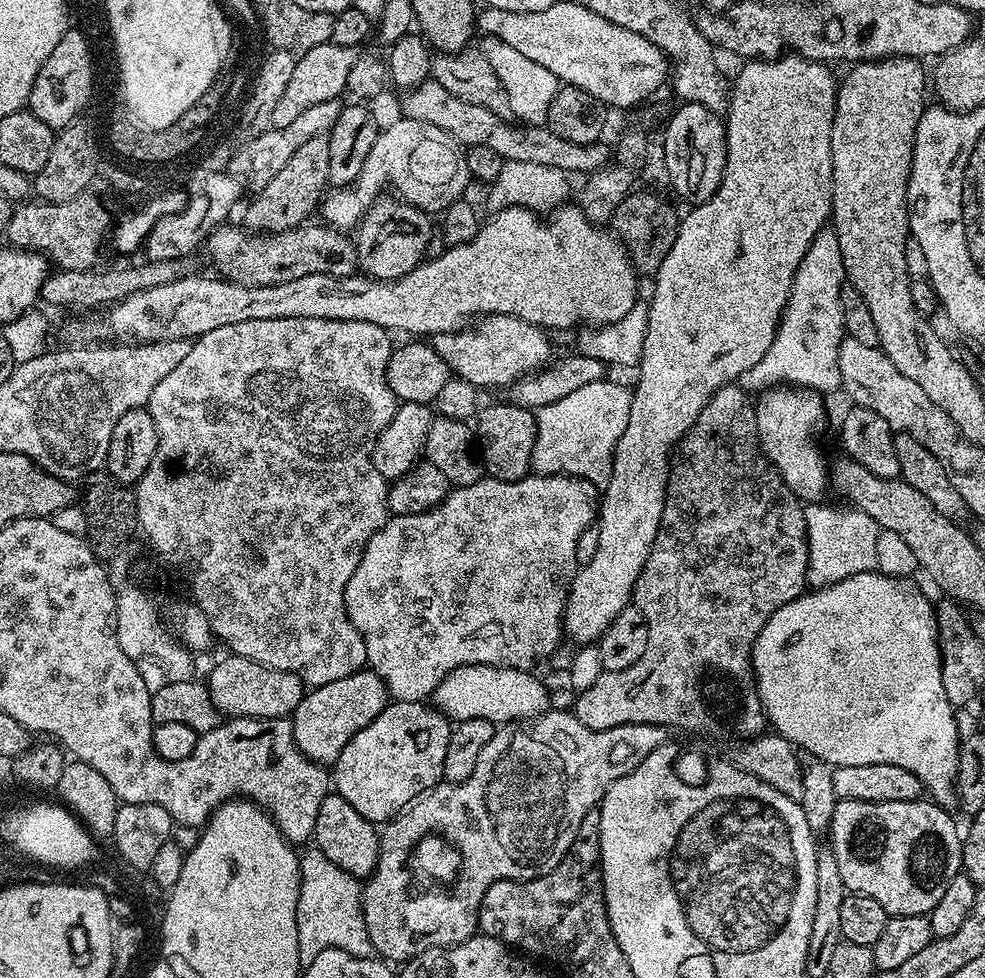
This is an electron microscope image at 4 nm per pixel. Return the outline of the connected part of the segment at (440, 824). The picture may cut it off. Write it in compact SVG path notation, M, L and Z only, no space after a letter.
M549 710L543 716L535 717L531 722L513 722L507 726L497 727L490 742L486 742L485 748L482 749L482 754L478 757L478 766L474 766L474 774L470 774L470 778L466 778L460 784L441 782L434 785L429 792L413 800L399 816L393 816L383 825L380 832L380 857L376 863L376 871L367 877L362 888L364 921L373 949L385 961L407 962L416 956L421 956L423 952L429 952L431 948L453 948L455 944L466 942L470 937L477 935L480 926L480 903L486 890L490 890L490 886L494 886L494 882L499 880L533 880L550 874L550 870L554 870L554 866L562 862L566 850L570 850L578 834L578 826L582 826L582 818L586 818L586 814L594 811L603 800L609 786L618 782L618 778L633 772L651 752L658 750L658 746L665 743L665 740L665 729L659 728L656 724L627 724L614 726L605 732L595 732L582 726L582 722L578 722L578 718L571 711Z

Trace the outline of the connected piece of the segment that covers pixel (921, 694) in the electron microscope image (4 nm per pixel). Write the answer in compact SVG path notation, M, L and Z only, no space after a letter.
M879 570L854 574L837 584L827 584L825 588L805 591L794 602L783 604L773 616L762 626L758 638L752 647L752 674L756 678L756 692L764 707L764 714L769 725L774 727L775 735L786 738L789 744L797 749L814 754L830 765L866 766L867 764L885 764L886 766L902 766L902 770L910 770L910 774L918 774L925 793L940 807L949 810L957 807L956 771L960 757L962 731L956 725L957 709L946 698L946 690L942 686L942 670L940 669L940 642L936 635L936 609L933 601L928 601L918 589L912 585L911 579L903 576L887 576Z

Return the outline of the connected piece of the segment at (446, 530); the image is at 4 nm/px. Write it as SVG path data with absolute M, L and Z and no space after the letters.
M529 474L514 482L482 478L470 486L453 487L437 508L431 508L422 514L392 516L387 520L364 547L358 570L354 570L350 582L346 582L344 605L350 622L354 622L358 634L362 634L362 642L366 642L367 667L376 672L378 678L382 678L389 697L393 701L427 701L438 685L462 666L485 664L499 668L517 668L526 672L535 669L535 664L542 663L562 641L564 607L572 580L576 577L576 551L580 548L580 535L588 527L593 527L597 516L598 488L591 480L583 480L580 476Z

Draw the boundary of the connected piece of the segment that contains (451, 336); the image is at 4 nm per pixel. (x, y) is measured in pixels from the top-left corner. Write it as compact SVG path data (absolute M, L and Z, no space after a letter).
M506 314L481 316L459 332L443 332L434 338L436 353L453 377L470 382L478 390L503 388L531 376L553 359L549 333L522 318Z

